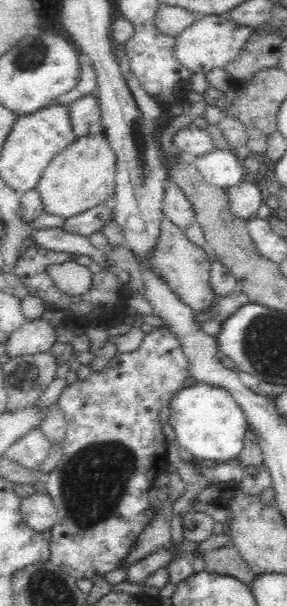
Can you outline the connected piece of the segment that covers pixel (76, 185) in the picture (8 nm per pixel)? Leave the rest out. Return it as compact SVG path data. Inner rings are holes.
M105 134L81 136L78 140L62 149L60 153L49 163L49 166L43 169L41 177L34 188L41 196L43 211L67 219L86 212L87 210L102 204L109 196L114 195L115 189L115 169L116 160Z

